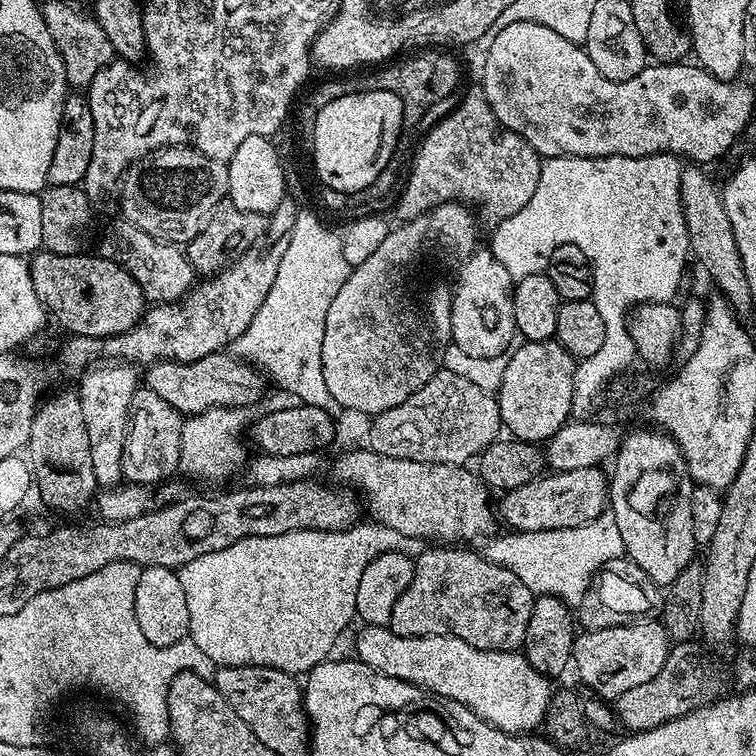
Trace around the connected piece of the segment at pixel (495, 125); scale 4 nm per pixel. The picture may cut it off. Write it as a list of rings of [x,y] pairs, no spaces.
[[[482,94],[468,96],[449,116],[444,116],[440,124],[436,124],[424,136],[416,157],[412,160],[412,173],[400,192],[400,201],[396,204],[396,212],[401,221],[417,220],[428,212],[433,212],[438,206],[453,202],[467,202],[474,209],[479,223],[495,226],[500,224],[510,214],[518,214],[526,202],[534,195],[534,189],[538,186],[540,177],[540,165],[542,158],[516,132],[502,127],[498,118],[494,118],[494,110],[486,102]]]

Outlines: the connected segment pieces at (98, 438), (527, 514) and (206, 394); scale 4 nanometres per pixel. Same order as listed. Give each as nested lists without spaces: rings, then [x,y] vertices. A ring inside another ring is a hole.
[[[104,362],[99,366],[89,367],[79,377],[78,395],[82,402],[82,418],[86,421],[86,434],[90,438],[90,463],[94,466],[94,478],[101,489],[115,488],[122,480],[122,446],[126,442],[130,402],[138,387],[136,372],[137,369],[131,364]]]
[[[599,467],[583,468],[582,470],[566,470],[565,472],[549,471],[537,480],[526,482],[526,486],[518,486],[514,490],[504,492],[498,500],[498,516],[501,521],[509,524],[511,531],[516,534],[530,532],[549,532],[563,528],[577,528],[606,511],[610,504],[610,480],[607,475],[600,473]]]
[[[227,351],[215,352],[194,362],[157,360],[147,372],[147,388],[154,390],[158,398],[170,402],[170,406],[174,406],[174,410],[185,417],[197,416],[211,408],[249,406],[248,404],[254,403],[263,394],[264,384],[266,385],[265,377],[253,365],[237,360]]]

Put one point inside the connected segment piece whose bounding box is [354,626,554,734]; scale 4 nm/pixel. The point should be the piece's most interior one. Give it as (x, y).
(504, 688)

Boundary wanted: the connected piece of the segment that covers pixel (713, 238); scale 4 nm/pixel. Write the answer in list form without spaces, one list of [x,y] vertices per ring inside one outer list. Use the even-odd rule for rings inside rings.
[[[700,166],[685,167],[680,183],[680,201],[684,207],[686,230],[688,231],[688,247],[691,255],[708,271],[708,276],[721,288],[723,295],[737,309],[753,303],[750,298],[750,286],[746,282],[746,270],[742,270],[742,258],[738,254],[738,246],[734,242],[734,230],[730,226],[730,218],[726,218],[724,198],[721,191],[712,185],[705,169]]]

